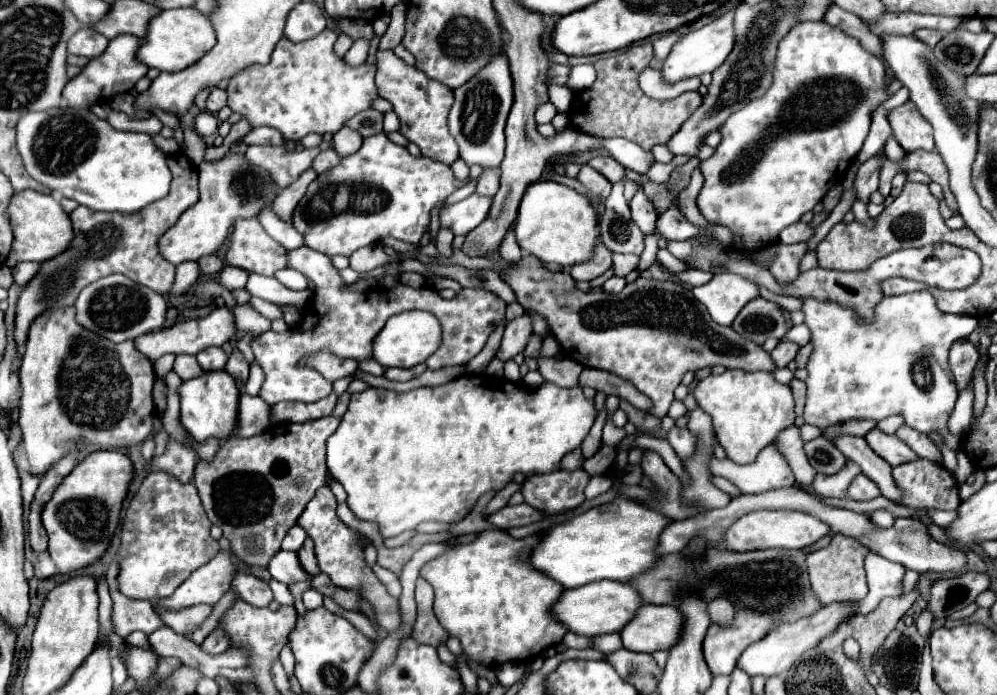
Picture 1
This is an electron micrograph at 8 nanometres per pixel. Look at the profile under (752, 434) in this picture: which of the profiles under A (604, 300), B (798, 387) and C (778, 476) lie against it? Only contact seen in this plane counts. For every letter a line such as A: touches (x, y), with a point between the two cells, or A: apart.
A: touches (748, 371)
B: touches (793, 398)
C: touches (750, 462)

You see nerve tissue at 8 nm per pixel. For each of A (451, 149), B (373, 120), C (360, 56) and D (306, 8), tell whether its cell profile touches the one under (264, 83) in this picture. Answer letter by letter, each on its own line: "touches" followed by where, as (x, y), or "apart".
A: touches (375, 81)
B: touches (355, 114)
C: touches (349, 65)
D: touches (303, 40)

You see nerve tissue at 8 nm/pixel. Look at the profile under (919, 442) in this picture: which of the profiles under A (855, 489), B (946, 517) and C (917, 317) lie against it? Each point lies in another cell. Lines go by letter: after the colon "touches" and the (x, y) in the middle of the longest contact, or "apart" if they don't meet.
A: apart
B: apart
C: touches (915, 429)

